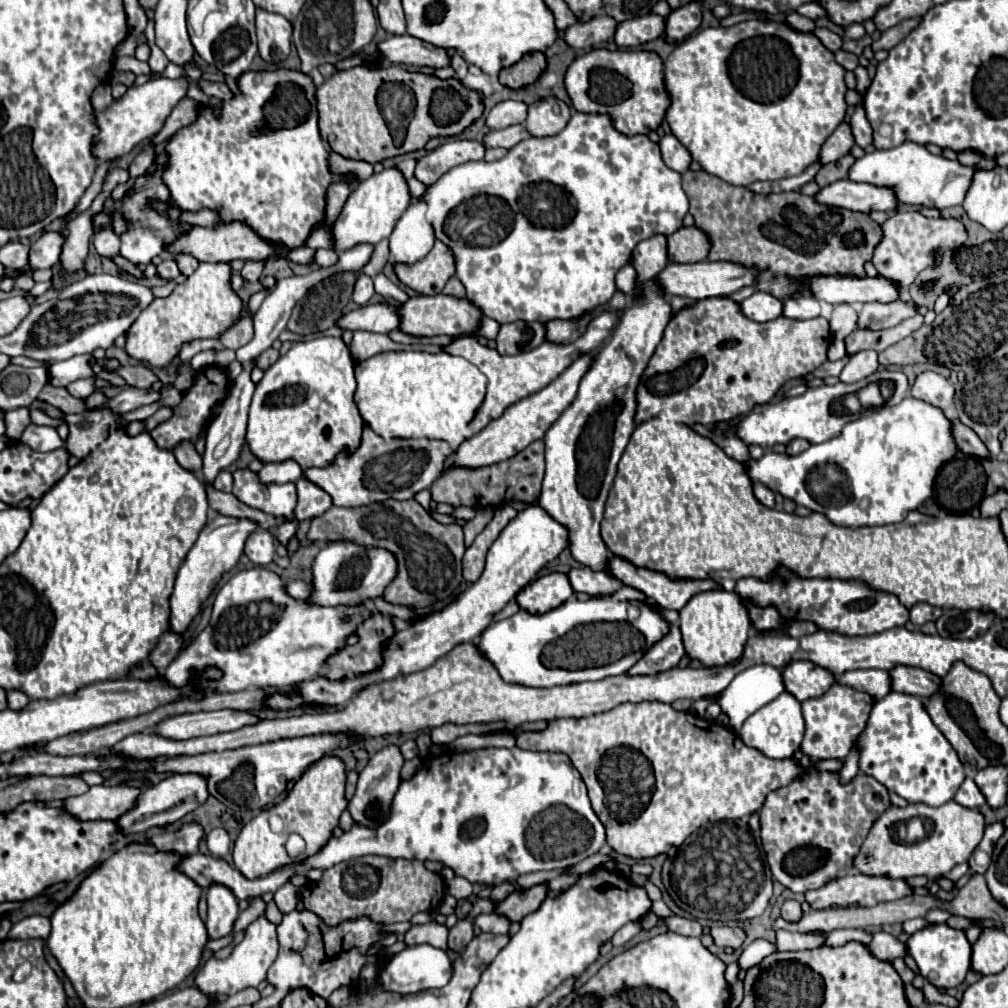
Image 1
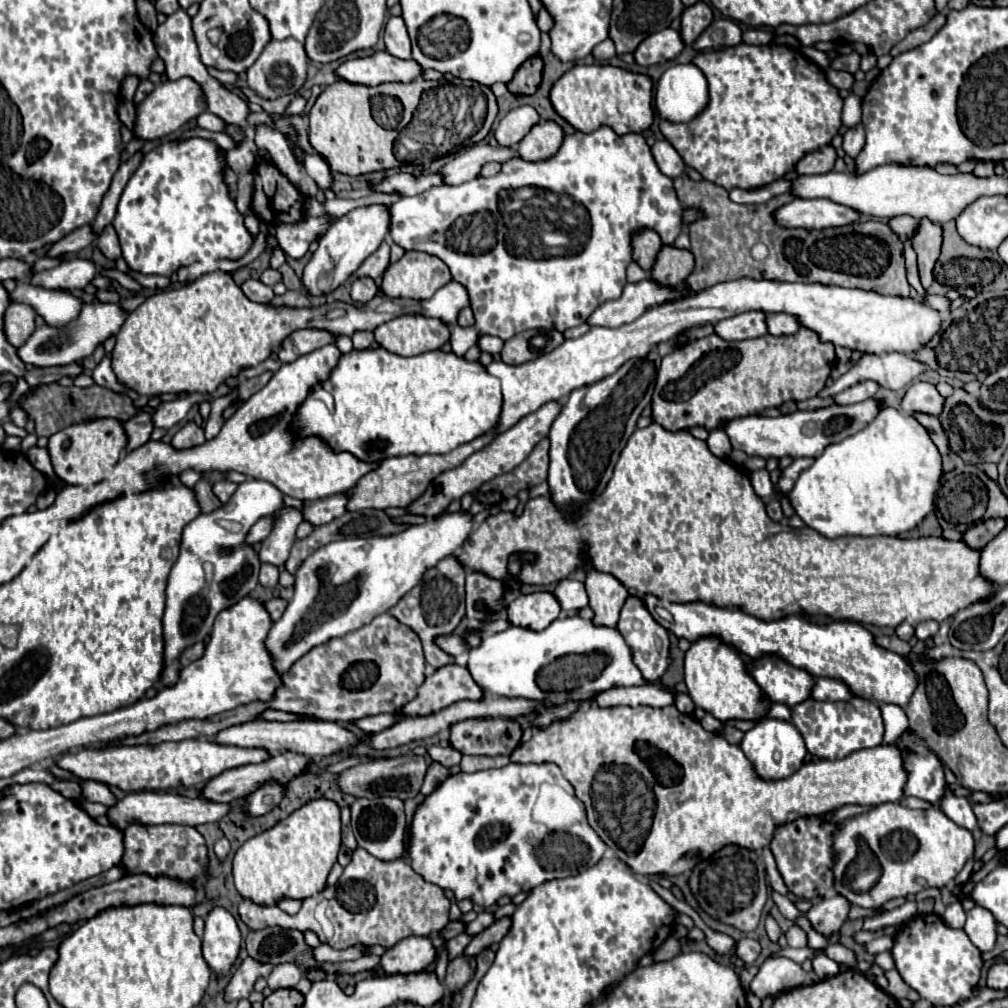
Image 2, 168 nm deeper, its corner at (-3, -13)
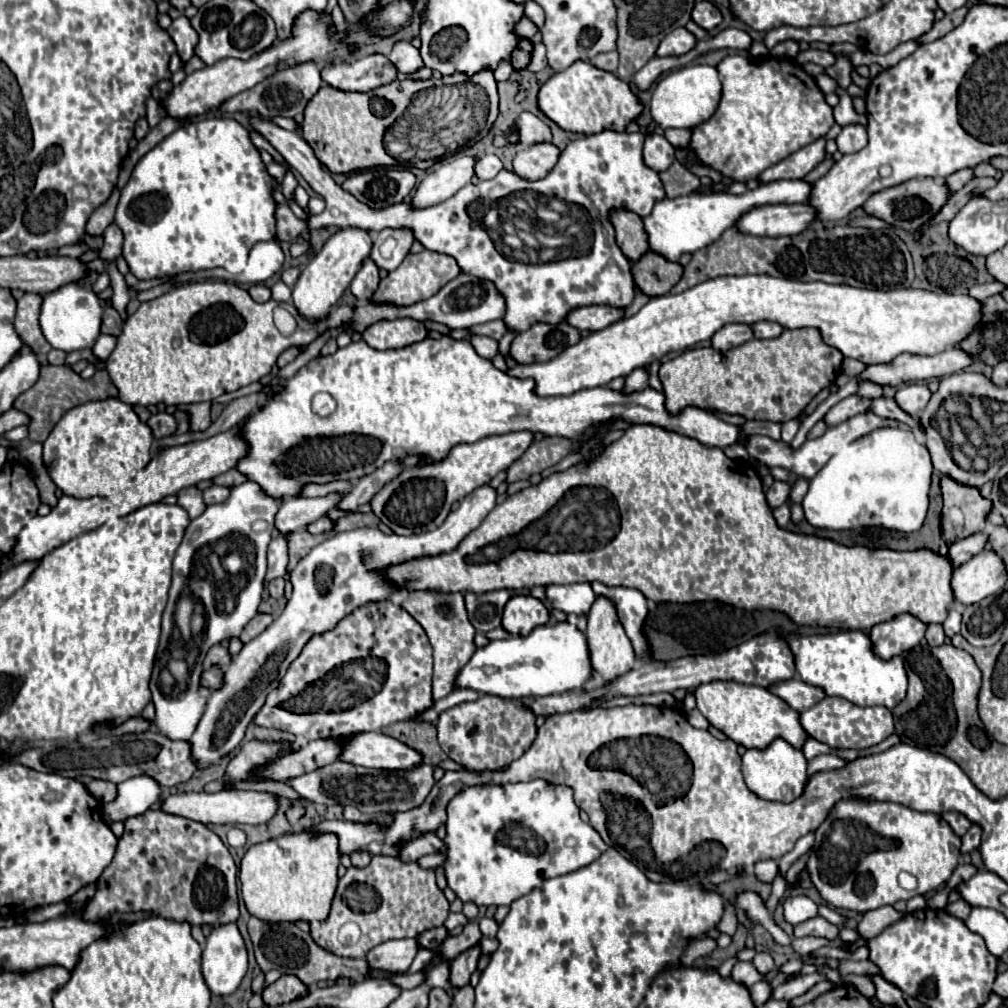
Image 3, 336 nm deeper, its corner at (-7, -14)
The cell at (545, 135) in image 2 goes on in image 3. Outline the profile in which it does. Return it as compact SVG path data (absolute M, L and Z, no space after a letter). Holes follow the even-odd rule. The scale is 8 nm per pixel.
M537 143L515 155L513 171L521 179L539 181L555 167L557 159L559 159L559 149L553 143Z

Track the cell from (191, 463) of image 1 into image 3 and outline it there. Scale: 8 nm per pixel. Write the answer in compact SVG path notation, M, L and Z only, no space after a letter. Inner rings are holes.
M195 403L185 407L191 413L191 431L203 431L211 425L211 403Z

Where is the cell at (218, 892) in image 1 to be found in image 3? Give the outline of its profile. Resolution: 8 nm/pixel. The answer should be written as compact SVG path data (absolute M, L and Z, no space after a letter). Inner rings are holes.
M229 923L211 931L203 951L201 973L213 995L225 997L239 989L247 973L247 949L237 925Z

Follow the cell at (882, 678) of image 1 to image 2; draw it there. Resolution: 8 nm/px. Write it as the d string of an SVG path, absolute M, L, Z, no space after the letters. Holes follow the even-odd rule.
M817 678L815 682L815 694L811 694L811 698L815 700L851 700L855 694L841 682L835 678Z

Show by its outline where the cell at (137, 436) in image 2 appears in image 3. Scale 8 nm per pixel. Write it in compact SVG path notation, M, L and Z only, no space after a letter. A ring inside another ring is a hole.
M157 413L153 415L147 425L153 429L153 435L155 439L161 439L161 437L167 437L167 435L173 435L177 431L177 421L173 415L169 413Z

